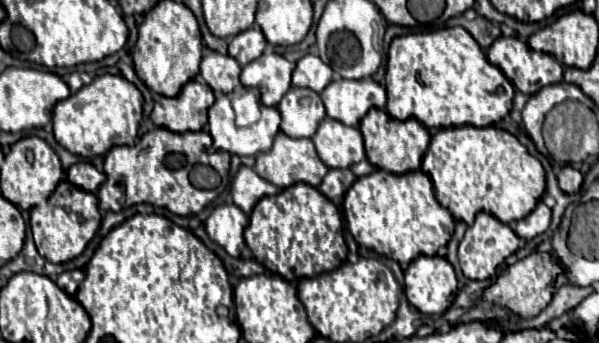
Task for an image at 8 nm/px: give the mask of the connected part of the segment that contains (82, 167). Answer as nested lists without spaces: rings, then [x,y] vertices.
[[[77,162],[77,164],[73,164],[67,170],[67,178],[75,186],[79,186],[81,190],[89,190],[89,192],[95,192],[101,186],[101,182],[105,182],[105,174],[99,172],[89,162]]]

